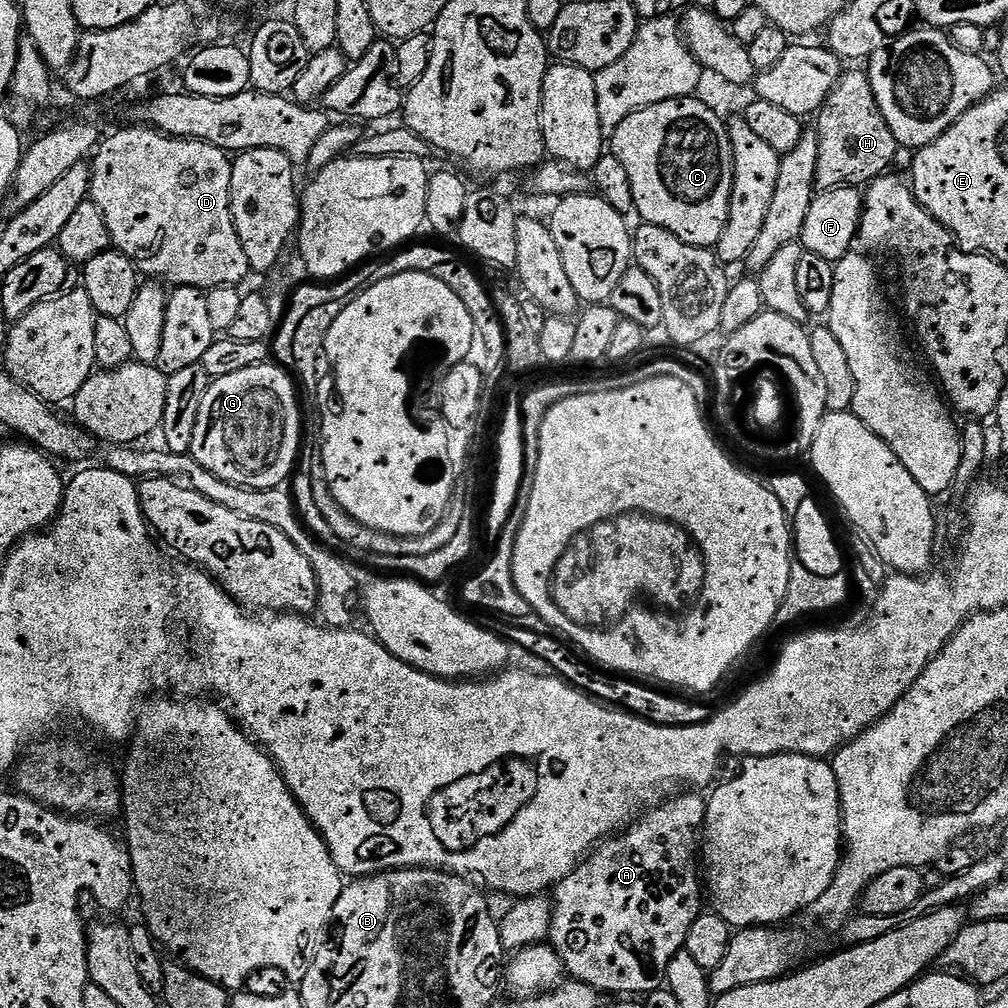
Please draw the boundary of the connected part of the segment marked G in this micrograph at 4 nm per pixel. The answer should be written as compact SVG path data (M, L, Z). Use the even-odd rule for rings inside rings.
M276 362L254 364L248 369L213 379L206 398L202 398L202 410L198 410L190 455L206 471L226 483L249 489L279 489L284 484L283 480L287 481L293 475L302 452L300 404L296 401L296 388L291 379L293 377Z

